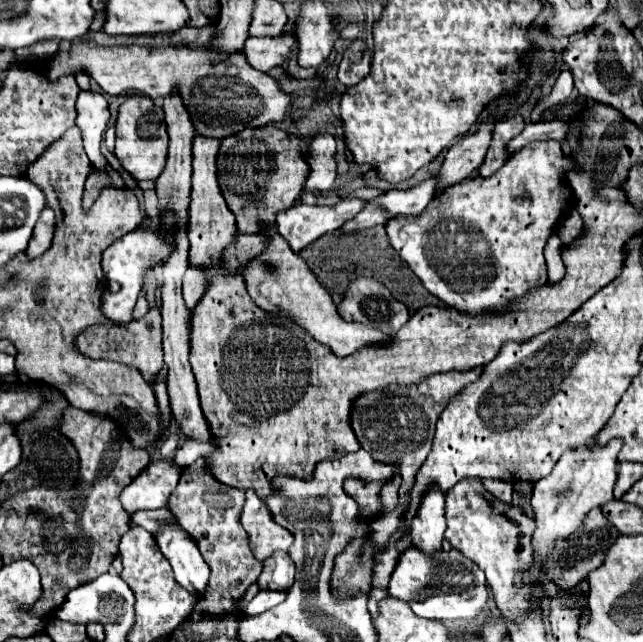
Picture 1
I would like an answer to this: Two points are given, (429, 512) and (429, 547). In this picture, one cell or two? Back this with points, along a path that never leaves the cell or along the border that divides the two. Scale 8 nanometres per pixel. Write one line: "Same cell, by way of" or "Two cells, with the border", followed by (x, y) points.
Same cell, by way of (432, 530)

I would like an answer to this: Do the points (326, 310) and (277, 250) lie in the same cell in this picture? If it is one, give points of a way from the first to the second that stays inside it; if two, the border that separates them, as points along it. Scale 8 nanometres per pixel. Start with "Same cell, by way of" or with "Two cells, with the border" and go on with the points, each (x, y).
Same cell, by way of (304, 299)

